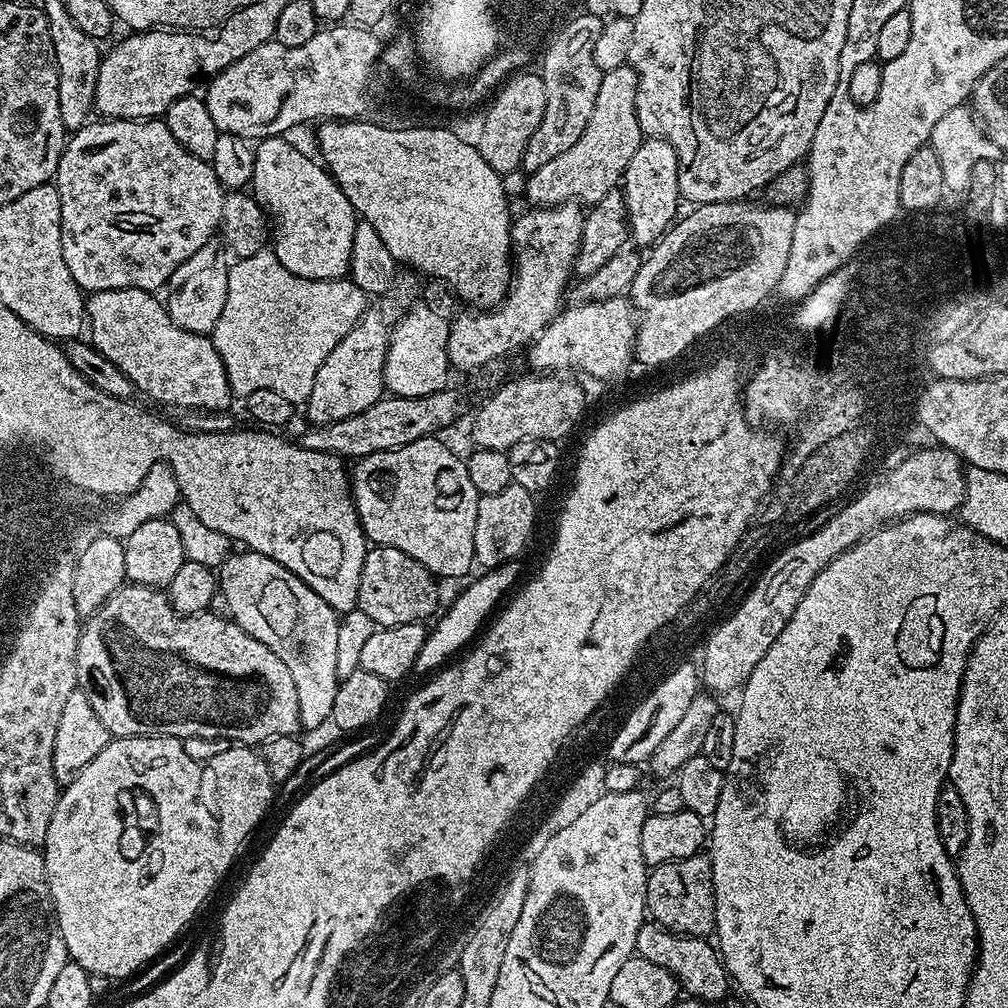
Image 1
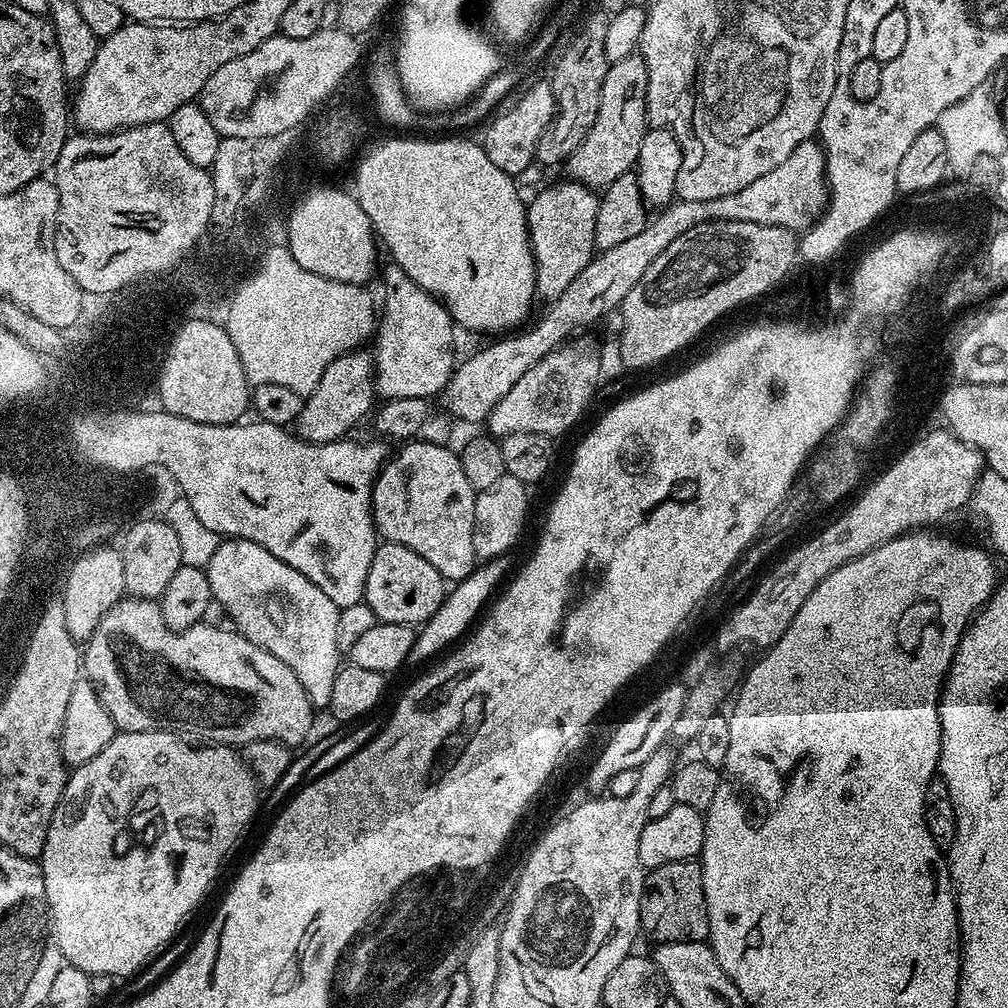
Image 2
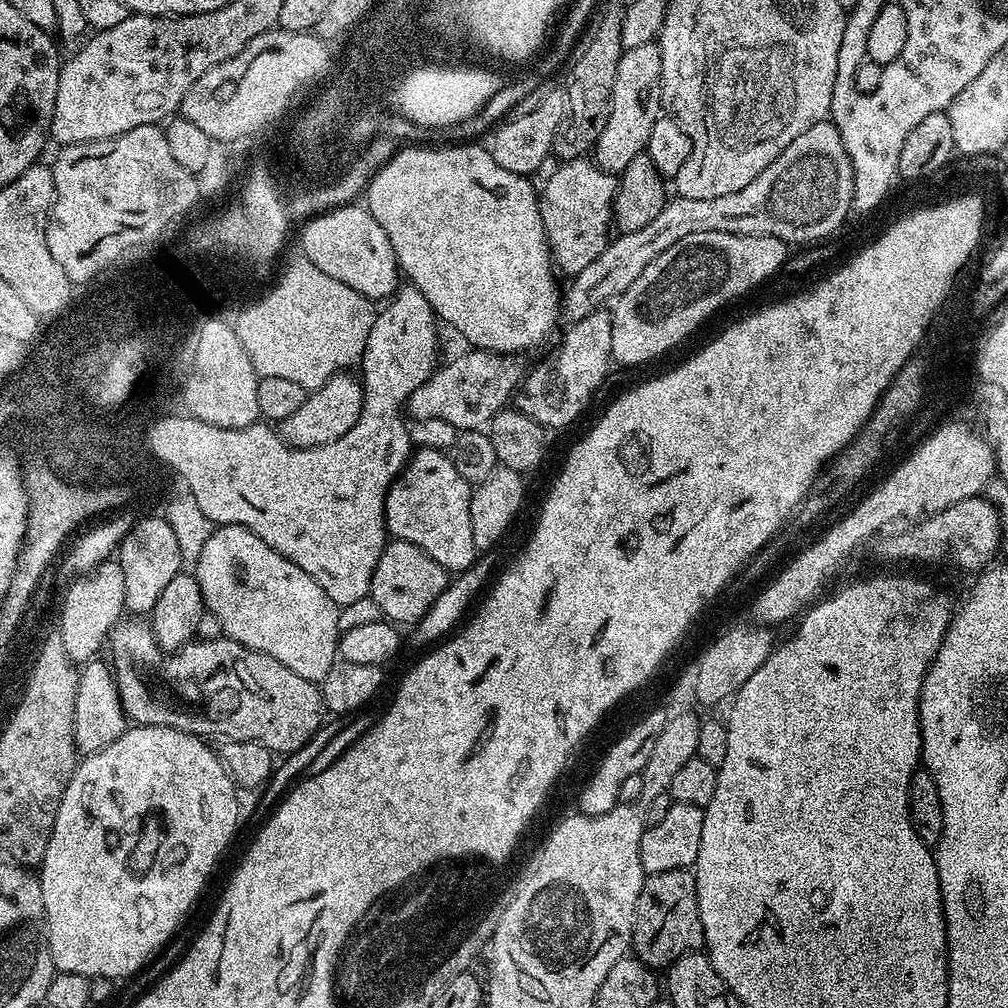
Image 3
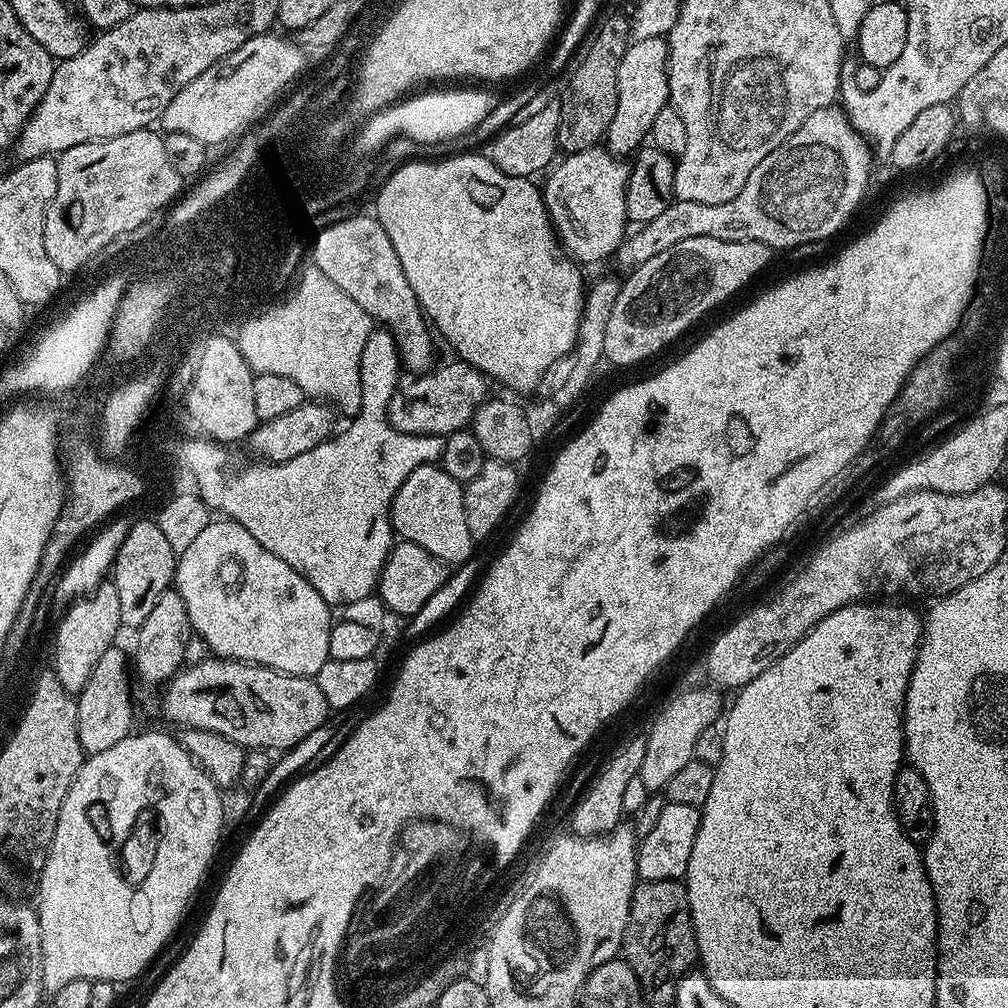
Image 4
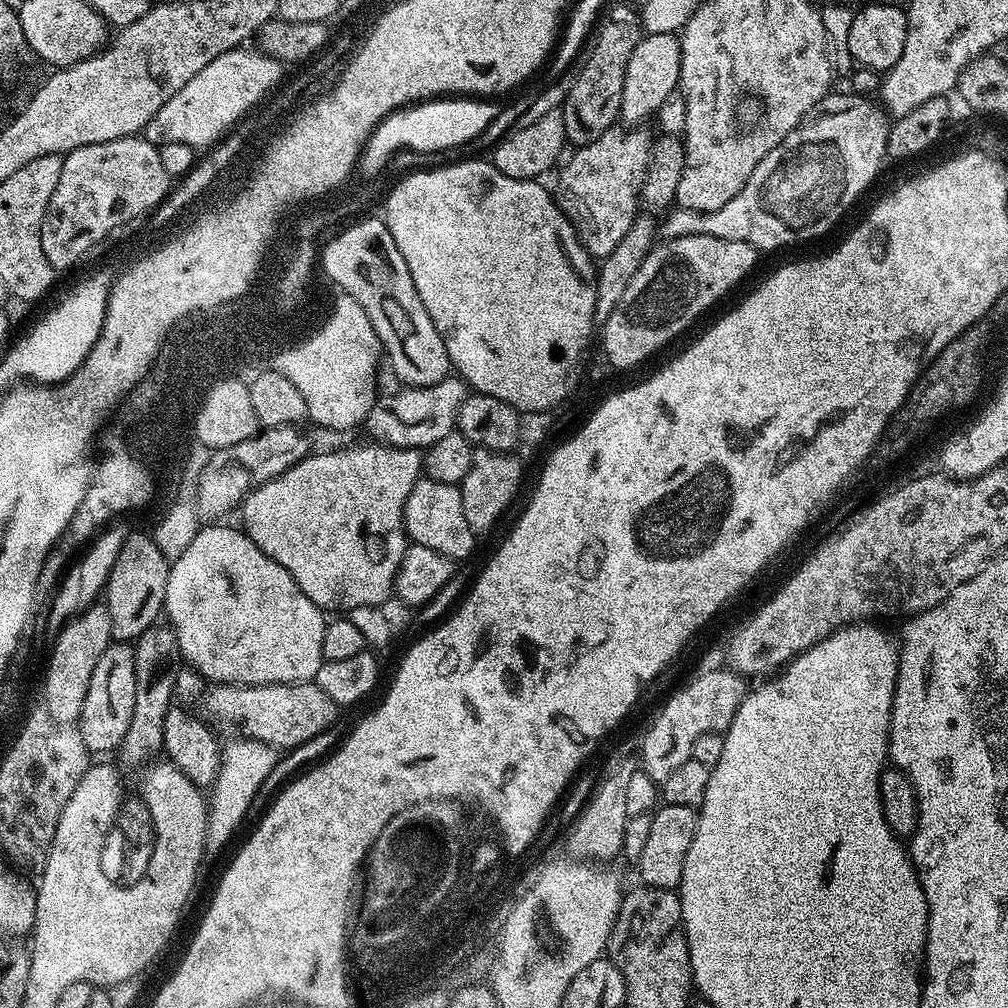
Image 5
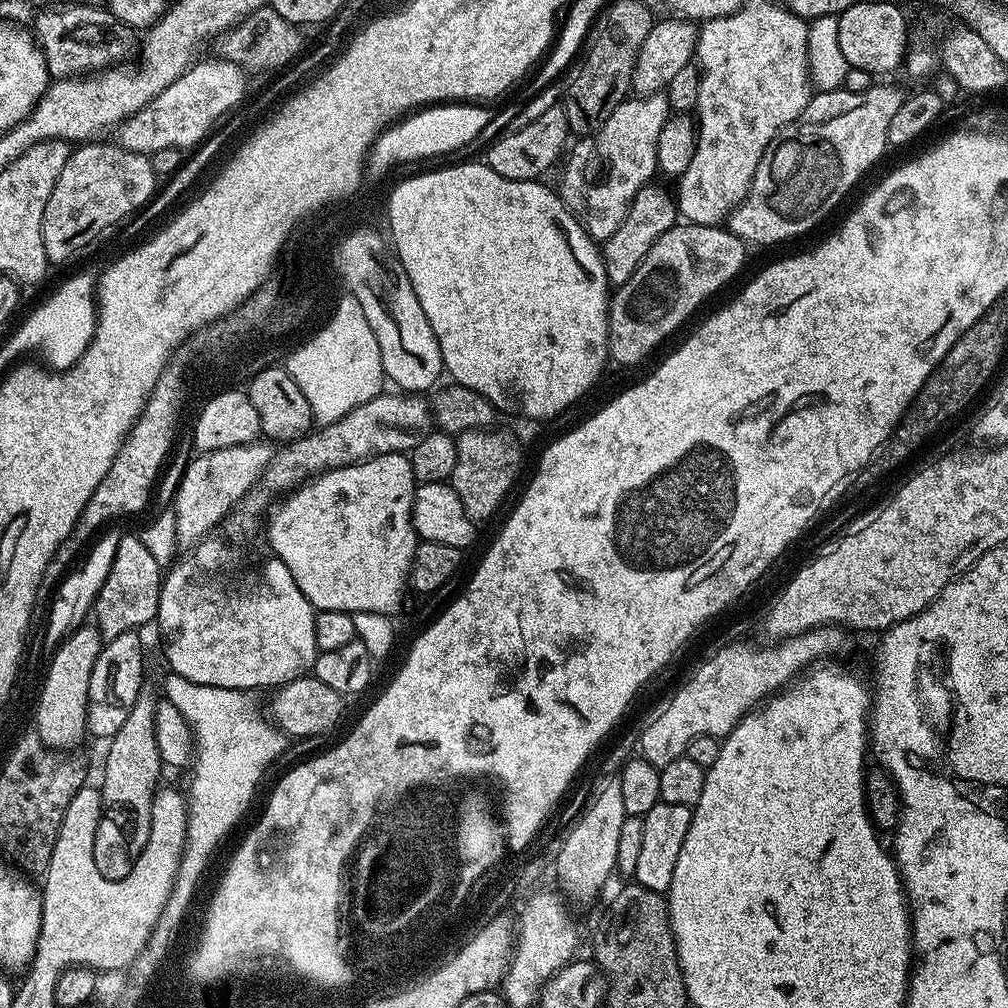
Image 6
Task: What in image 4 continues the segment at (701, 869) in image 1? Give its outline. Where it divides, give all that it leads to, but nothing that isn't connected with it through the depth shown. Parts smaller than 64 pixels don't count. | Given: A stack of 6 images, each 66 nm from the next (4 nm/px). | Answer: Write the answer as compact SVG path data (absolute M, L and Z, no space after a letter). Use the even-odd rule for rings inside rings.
M645 880L637 883L628 925L624 931L622 958L634 970L641 993L656 1004L671 1005L676 998L676 983L697 963L696 931L692 925L688 891L678 880Z

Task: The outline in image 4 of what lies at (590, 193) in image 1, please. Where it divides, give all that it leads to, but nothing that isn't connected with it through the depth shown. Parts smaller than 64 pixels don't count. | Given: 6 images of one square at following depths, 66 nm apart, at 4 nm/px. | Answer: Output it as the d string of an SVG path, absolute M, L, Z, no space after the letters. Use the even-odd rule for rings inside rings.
M659 36L632 40L618 66L618 110L614 110L614 118L608 127L608 151L621 158L635 153L649 139L658 110L669 104L667 39Z

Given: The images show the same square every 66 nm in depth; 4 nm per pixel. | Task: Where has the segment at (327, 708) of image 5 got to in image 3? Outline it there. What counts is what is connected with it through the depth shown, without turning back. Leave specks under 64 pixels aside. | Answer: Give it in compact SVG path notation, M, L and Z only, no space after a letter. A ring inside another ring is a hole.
M128 619L112 629L106 648L112 651L110 667L116 677L125 717L129 721L137 725L170 726L201 738L224 736L225 741L254 742L266 746L274 754L298 751L325 723L326 709L321 689L313 681L302 678L302 674L294 674L294 670L282 666L282 662L274 662L274 658L227 638L196 638L177 652L166 655L164 649L156 645L151 627L145 621L144 624L140 621L143 619Z

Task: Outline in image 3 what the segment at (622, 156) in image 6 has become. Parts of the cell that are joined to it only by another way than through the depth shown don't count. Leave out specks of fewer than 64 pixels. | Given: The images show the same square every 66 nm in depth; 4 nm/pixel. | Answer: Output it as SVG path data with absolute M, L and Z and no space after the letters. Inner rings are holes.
M581 158L579 160L565 160L548 176L544 184L544 193L541 191L538 196L538 214L544 223L546 233L546 246L552 252L552 263L557 269L565 272L568 278L576 276L590 262L606 250L610 239L610 233L614 228L614 213L612 204L616 200L617 177L610 172L601 172L591 159Z

